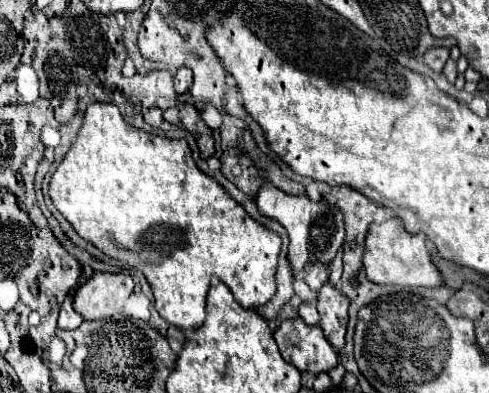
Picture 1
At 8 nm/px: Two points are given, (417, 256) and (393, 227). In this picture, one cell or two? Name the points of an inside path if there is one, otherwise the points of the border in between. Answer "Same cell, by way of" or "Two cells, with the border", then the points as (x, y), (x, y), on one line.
Same cell, by way of (406, 244)

